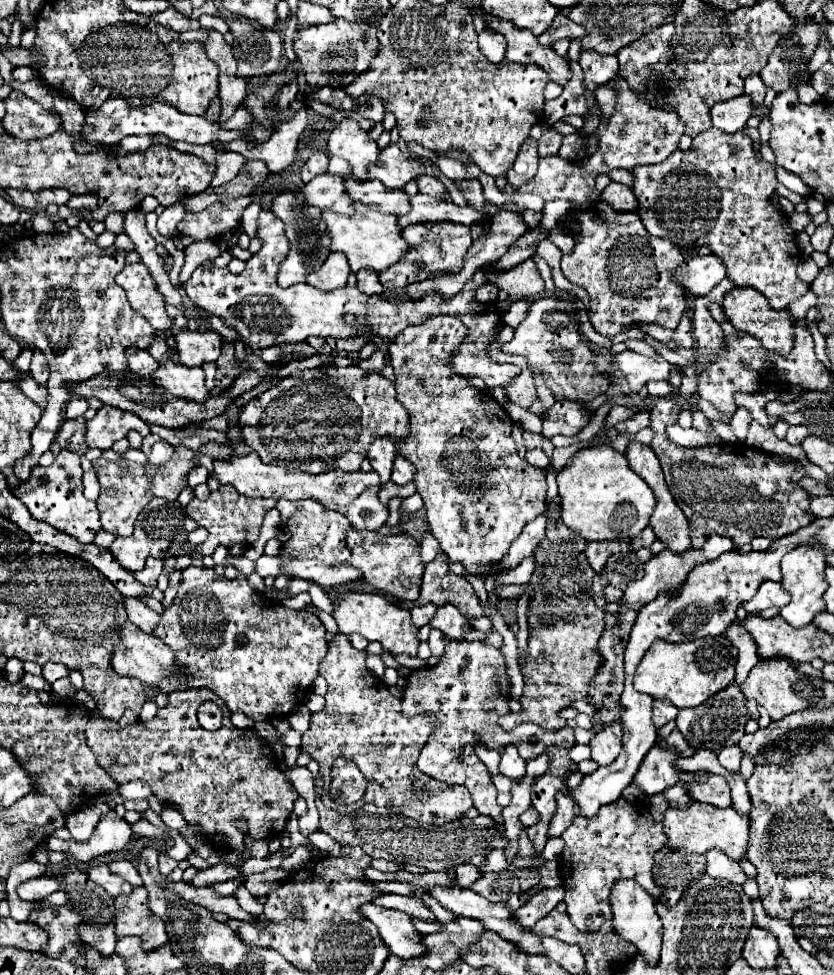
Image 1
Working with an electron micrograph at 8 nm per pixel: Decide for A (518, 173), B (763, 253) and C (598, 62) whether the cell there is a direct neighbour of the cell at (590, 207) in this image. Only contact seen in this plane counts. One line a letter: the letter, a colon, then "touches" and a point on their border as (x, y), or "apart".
A: touches (533, 176)
B: touches (659, 237)
C: touches (610, 79)

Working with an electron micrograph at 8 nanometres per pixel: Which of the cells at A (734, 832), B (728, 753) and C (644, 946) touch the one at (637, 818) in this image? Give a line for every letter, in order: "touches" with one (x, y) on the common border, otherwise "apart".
A: touches (664, 834)
B: apart
C: touches (637, 883)

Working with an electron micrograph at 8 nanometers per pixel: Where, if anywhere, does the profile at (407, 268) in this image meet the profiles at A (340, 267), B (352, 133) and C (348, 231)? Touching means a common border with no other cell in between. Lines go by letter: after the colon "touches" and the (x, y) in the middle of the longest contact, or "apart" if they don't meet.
A: apart
B: apart
C: touches (400, 257)

